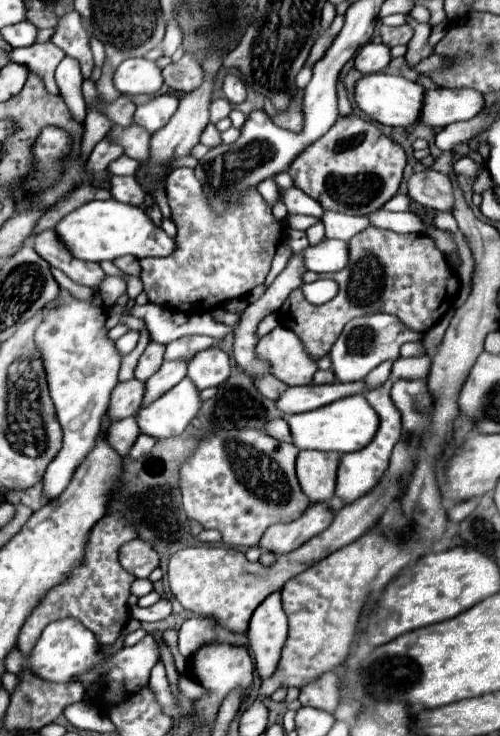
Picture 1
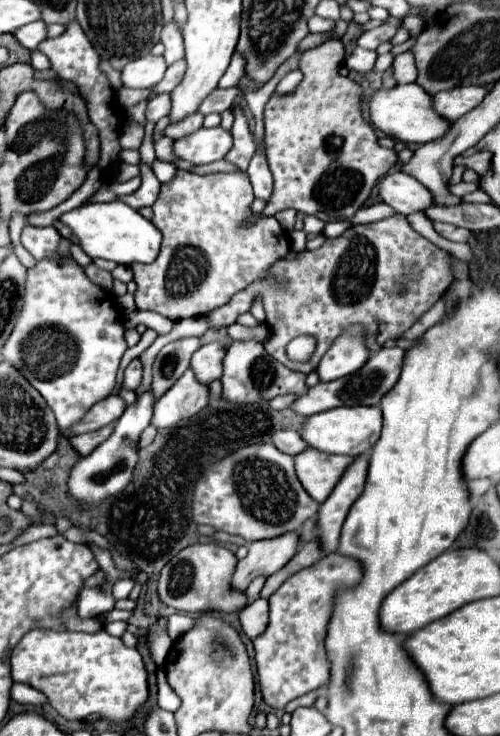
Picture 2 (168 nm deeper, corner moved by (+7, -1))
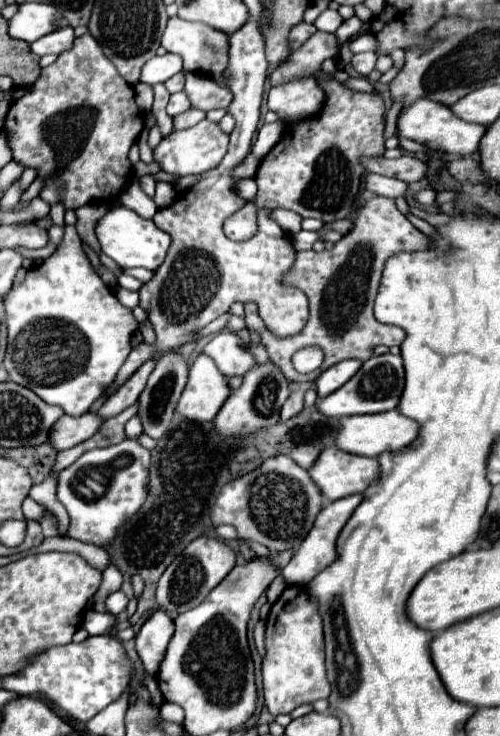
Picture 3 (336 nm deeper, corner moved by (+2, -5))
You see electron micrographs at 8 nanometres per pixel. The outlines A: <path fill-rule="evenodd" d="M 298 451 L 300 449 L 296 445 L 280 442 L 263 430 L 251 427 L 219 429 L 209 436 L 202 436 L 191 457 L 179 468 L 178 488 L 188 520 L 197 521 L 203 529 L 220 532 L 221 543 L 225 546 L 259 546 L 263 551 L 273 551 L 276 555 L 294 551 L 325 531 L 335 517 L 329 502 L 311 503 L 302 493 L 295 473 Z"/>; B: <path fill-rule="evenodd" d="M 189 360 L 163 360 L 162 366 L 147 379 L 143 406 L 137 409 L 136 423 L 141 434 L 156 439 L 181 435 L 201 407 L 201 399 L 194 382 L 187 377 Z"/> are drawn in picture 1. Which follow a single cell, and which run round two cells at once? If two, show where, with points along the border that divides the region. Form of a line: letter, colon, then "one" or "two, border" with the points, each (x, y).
A: two, border (311, 504), (300, 516), (291, 521), (272, 524), (259, 539), (259, 545)
B: two, border (186, 377), (182, 378), (157, 398), (143, 405)

